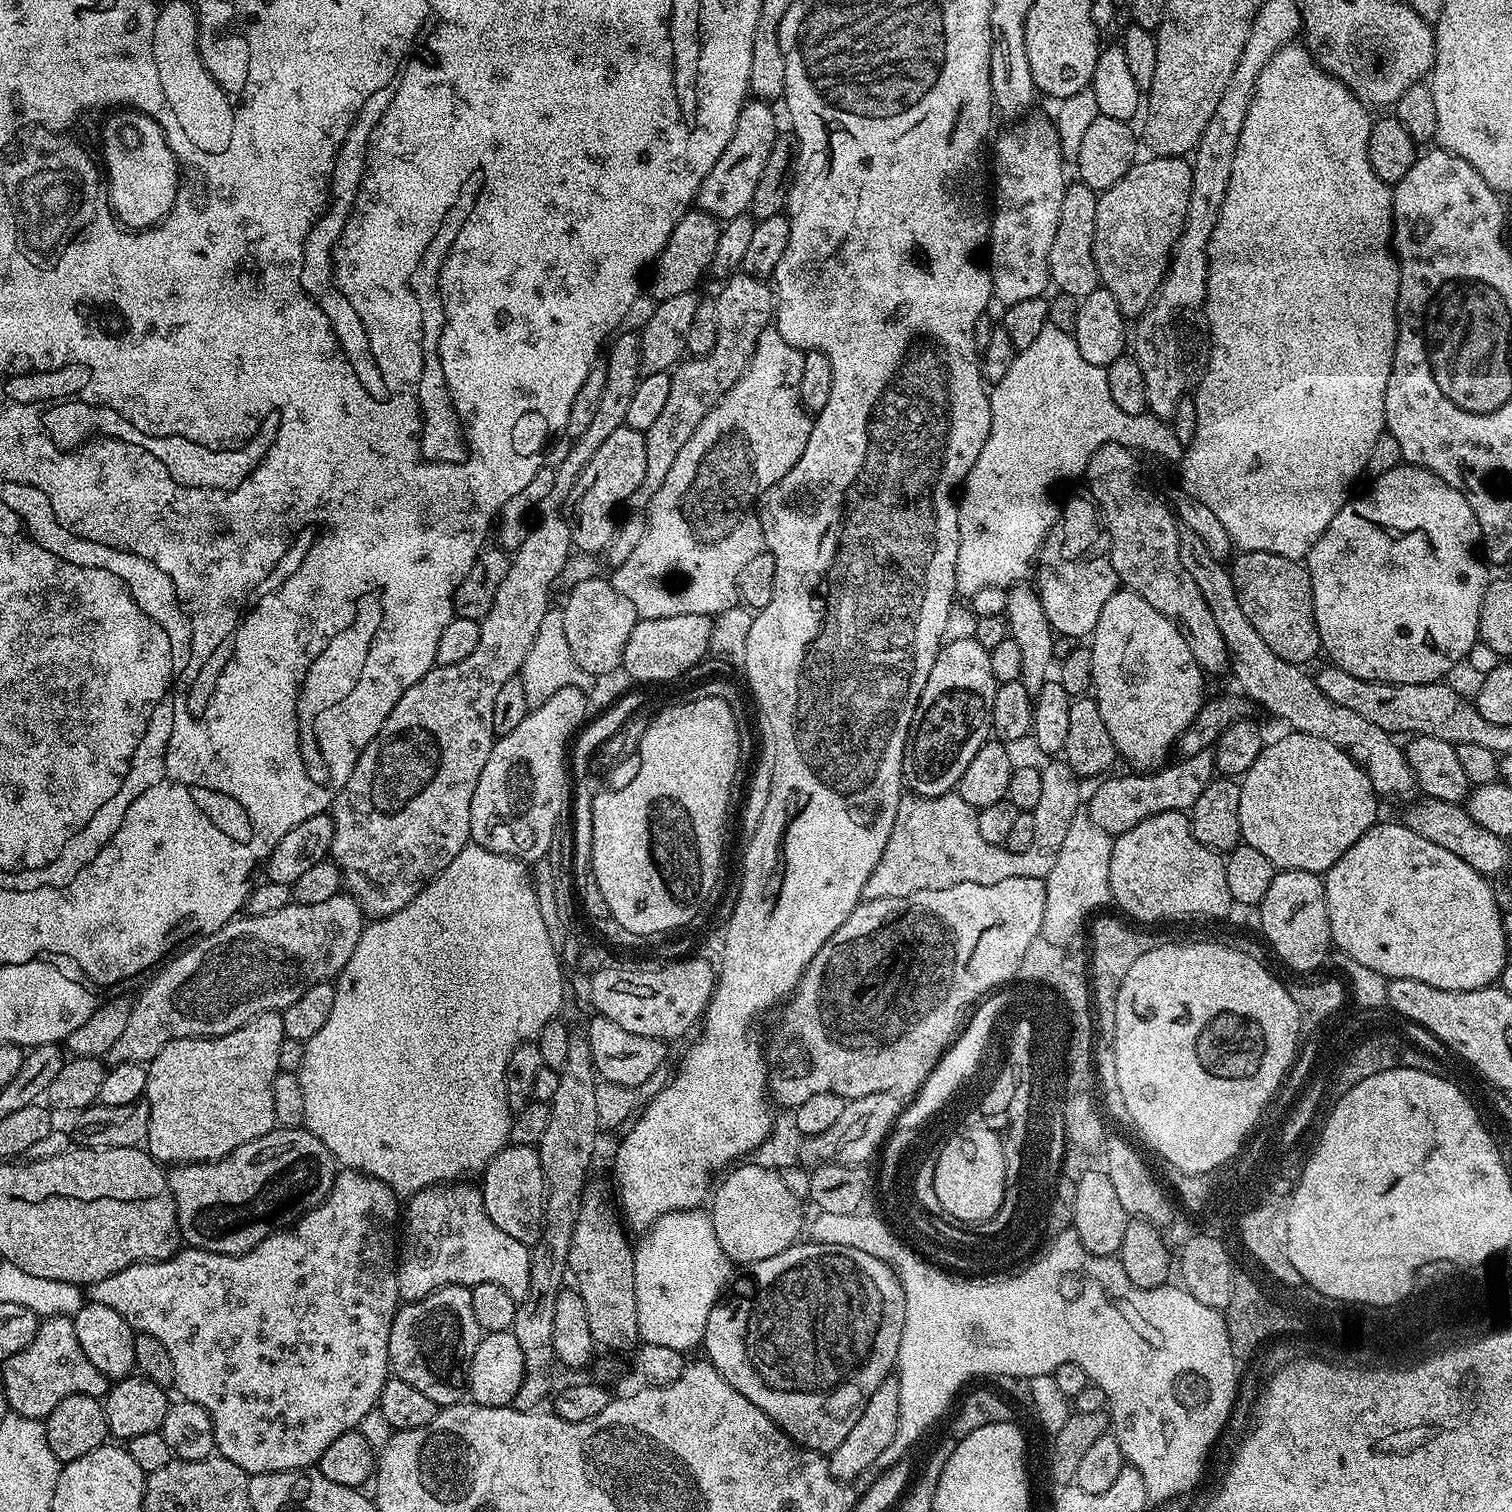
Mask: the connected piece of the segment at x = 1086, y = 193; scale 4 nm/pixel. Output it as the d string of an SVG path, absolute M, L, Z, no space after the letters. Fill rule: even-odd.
M1079 182L1065 183L1062 194L1062 214L1058 214L1058 234L1054 234L1054 246L1050 246L1048 275L1066 296L1083 298L1095 288L1101 287L1100 275L1094 262L1094 226L1098 218L1096 198L1098 193Z

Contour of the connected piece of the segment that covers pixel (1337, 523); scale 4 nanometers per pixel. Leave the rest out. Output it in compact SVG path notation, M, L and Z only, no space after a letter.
M1402 462L1394 470L1386 470L1386 474L1375 477L1371 483L1361 496L1353 495L1342 506L1342 510L1334 514L1330 526L1322 534L1322 538L1314 542L1306 557L1320 647L1326 656L1328 652L1329 658L1332 659L1329 661L1335 667L1346 670L1346 674L1354 674L1354 678L1387 684L1434 684L1443 681L1447 677L1444 675L1454 671L1456 664L1463 665L1467 661L1468 652L1475 646L1480 634L1482 594L1486 594L1490 568L1477 552L1482 540L1478 518L1474 518L1474 510L1470 510L1470 502L1464 497L1461 489L1450 486L1442 478L1438 478L1430 470L1420 468L1417 464Z

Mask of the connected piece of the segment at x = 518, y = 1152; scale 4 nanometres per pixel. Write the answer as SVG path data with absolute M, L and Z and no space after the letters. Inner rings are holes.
M527 1144L506 1146L484 1167L483 1176L484 1205L486 1214L490 1214L490 1222L494 1222L498 1230L510 1234L510 1238L518 1238L520 1244L535 1244L540 1236L546 1207L546 1189L539 1151Z

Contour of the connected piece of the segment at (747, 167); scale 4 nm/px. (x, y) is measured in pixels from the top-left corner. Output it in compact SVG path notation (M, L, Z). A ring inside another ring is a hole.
M752 98L745 103L738 114L734 134L722 150L722 158L714 162L710 174L702 182L694 201L695 207L702 212L709 212L723 222L735 216L745 215L752 207L754 189L758 178L762 178L762 169L770 158L770 149L774 147L774 138L778 134L776 116L772 113L773 105L759 98Z

